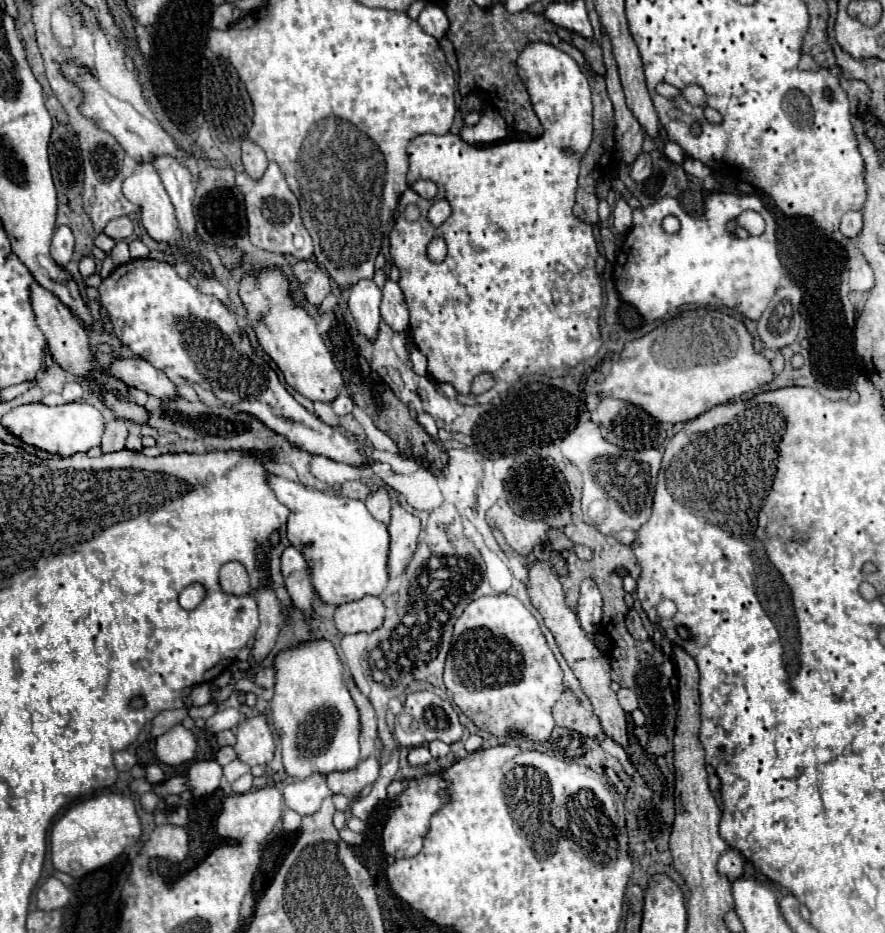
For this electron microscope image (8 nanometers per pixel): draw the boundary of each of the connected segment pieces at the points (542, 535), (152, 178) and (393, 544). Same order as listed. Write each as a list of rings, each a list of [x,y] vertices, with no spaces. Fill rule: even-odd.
[[[502,499],[488,509],[486,517],[490,527],[498,527],[504,533],[508,545],[520,555],[530,555],[530,549],[534,545],[542,545],[546,541],[548,525],[544,521],[522,519]]]
[[[138,161],[136,163],[136,169],[130,177],[124,179],[122,183],[122,191],[126,195],[128,201],[140,205],[140,211],[142,211],[142,225],[144,229],[148,231],[148,235],[158,241],[158,243],[164,243],[164,245],[176,245],[182,237],[182,231],[180,231],[180,223],[176,219],[176,211],[172,207],[172,201],[164,189],[164,185],[160,183],[160,177],[156,175],[156,169],[152,167],[152,163],[148,161]]]
[[[392,503],[392,521],[388,525],[390,531],[390,575],[396,575],[404,569],[406,561],[412,557],[418,535],[422,531],[420,517],[404,509],[400,503]]]

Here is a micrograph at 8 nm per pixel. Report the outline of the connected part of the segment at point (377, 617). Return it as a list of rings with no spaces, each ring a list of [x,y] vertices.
[[[364,597],[352,603],[344,603],[336,609],[334,621],[342,635],[348,633],[372,633],[384,623],[384,603],[378,597]]]

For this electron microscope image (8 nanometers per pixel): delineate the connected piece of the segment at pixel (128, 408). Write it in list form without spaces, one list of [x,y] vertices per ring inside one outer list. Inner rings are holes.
[[[102,393],[100,399],[120,417],[120,419],[126,419],[130,423],[136,423],[136,425],[142,425],[146,421],[146,409],[144,407],[138,407],[134,403],[128,403],[128,401],[118,401],[114,393]]]

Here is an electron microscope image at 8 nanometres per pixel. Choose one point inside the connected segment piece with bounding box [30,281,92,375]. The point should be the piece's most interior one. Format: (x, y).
(66, 336)

